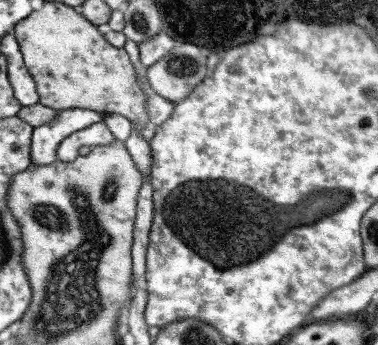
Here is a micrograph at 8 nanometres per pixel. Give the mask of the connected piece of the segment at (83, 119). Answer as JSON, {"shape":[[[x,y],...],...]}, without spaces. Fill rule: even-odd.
{"shape":[[[91,109],[57,110],[57,116],[48,123],[33,127],[30,142],[30,161],[34,165],[48,165],[55,161],[58,144],[74,131],[102,122],[104,114]]]}

